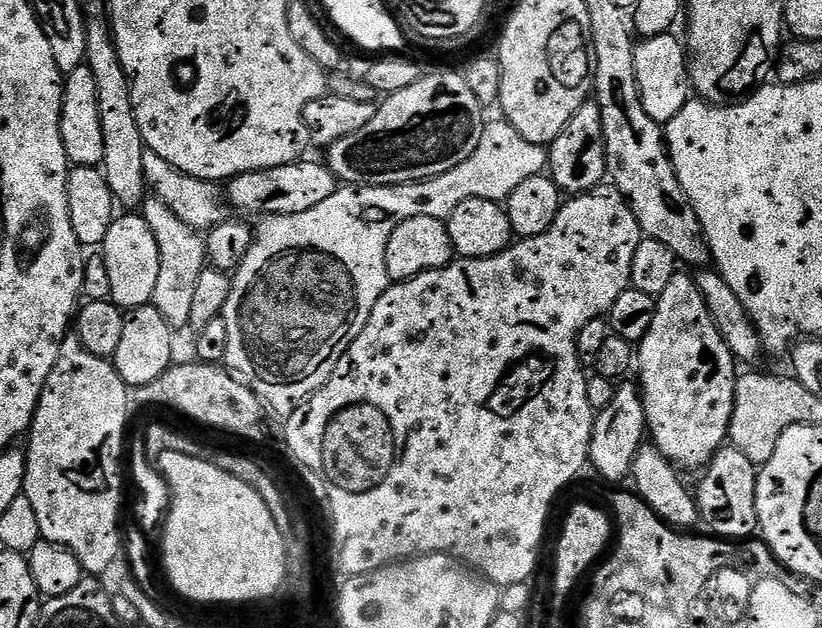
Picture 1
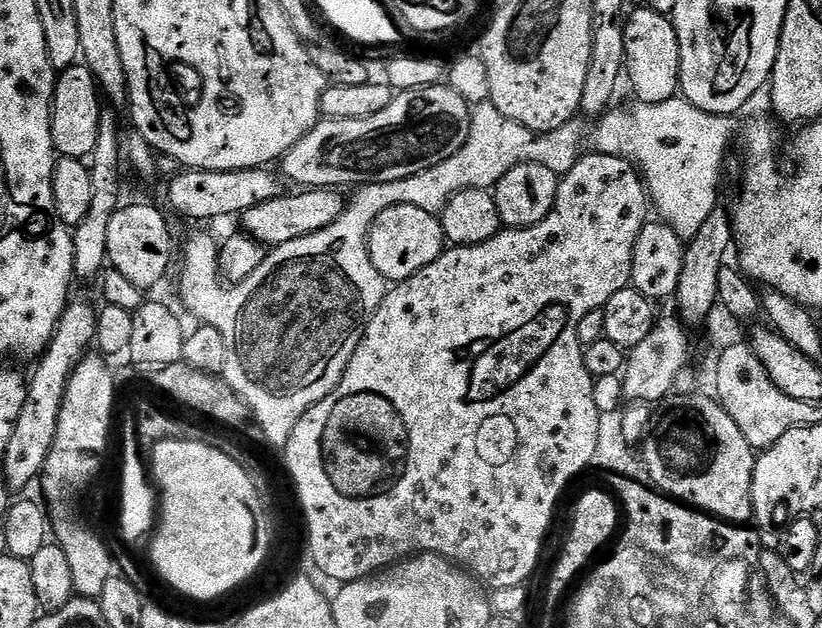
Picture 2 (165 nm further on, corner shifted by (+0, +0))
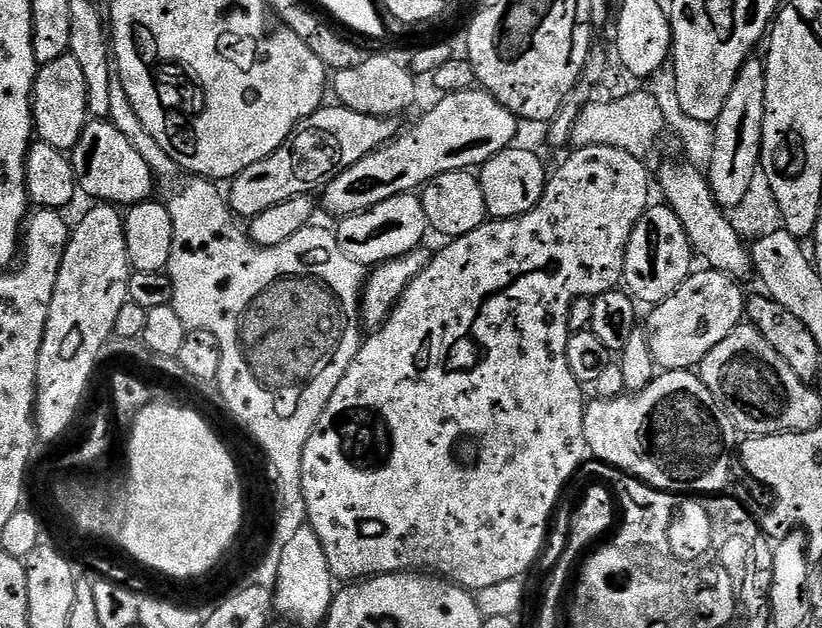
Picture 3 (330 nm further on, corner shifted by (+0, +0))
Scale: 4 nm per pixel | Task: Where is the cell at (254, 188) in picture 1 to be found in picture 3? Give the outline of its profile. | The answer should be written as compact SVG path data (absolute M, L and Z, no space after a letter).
M89 119L88 125L82 130L82 138L73 146L70 159L76 175L76 186L96 202L131 206L142 204L153 199L152 191L156 188L157 177L152 167L134 150L130 138L118 130L112 121Z

